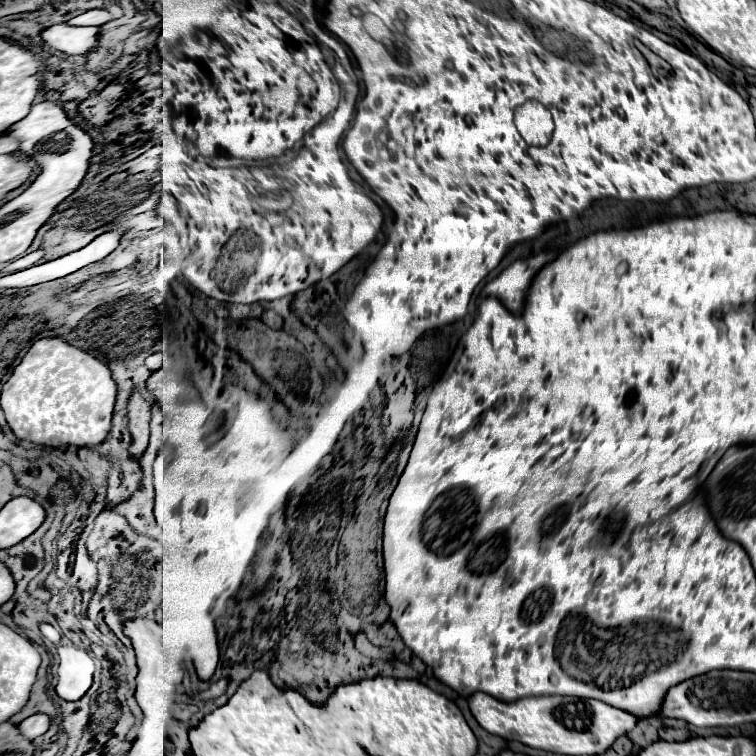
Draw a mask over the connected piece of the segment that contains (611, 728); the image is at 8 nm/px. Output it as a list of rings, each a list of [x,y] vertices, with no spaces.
[[[473,693],[469,697],[469,709],[477,723],[491,735],[563,755],[601,755],[617,737],[629,733],[637,723],[631,713],[615,709],[603,701],[559,695],[525,697],[513,703],[503,703],[491,695]]]

